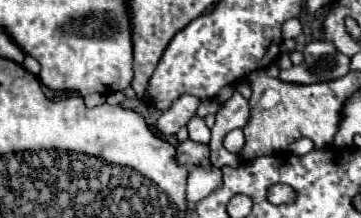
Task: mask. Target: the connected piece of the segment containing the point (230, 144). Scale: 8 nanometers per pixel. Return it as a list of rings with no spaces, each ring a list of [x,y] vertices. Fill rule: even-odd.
[[[231,130],[225,140],[223,140],[225,148],[231,152],[231,154],[241,154],[243,146],[245,146],[245,138],[243,138],[243,132],[241,130]]]

